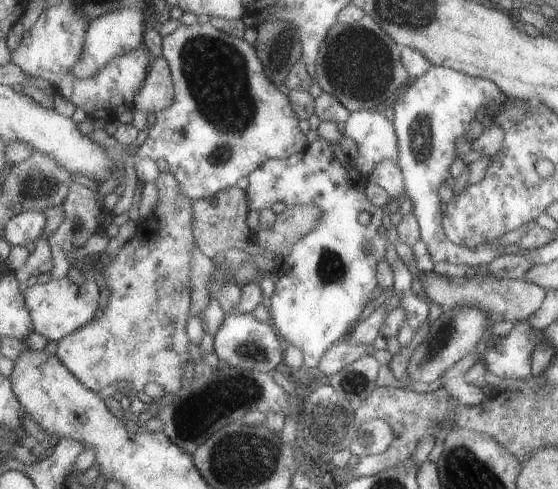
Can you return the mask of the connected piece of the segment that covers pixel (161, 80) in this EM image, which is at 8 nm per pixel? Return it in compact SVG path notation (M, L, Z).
M165 56L155 58L150 67L146 83L135 97L134 111L161 113L175 101L175 85L170 65Z

